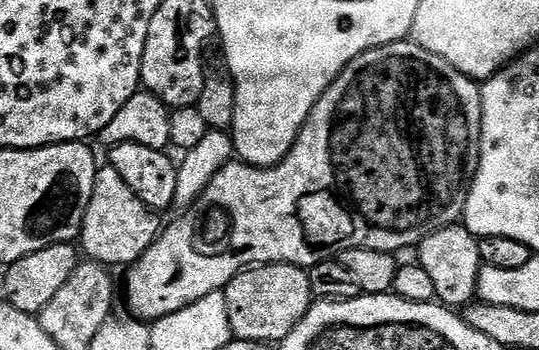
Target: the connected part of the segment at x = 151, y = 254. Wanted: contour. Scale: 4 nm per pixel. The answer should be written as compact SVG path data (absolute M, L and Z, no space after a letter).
M402 41L383 45L355 57L339 73L339 77L319 97L311 109L307 121L301 126L301 132L291 145L291 149L274 167L252 167L250 163L231 161L211 177L207 189L173 224L166 226L157 236L157 240L128 268L129 276L125 279L125 303L129 306L128 314L138 321L154 321L177 313L185 306L216 291L224 292L226 285L247 267L263 263L286 263L306 269L317 263L332 260L347 249L362 247L376 251L402 253L410 247L416 248L431 233L444 227L452 227L464 216L465 202L473 184L473 178L479 165L481 152L481 87L468 79L459 69L455 69L443 57L423 49L415 41Z

